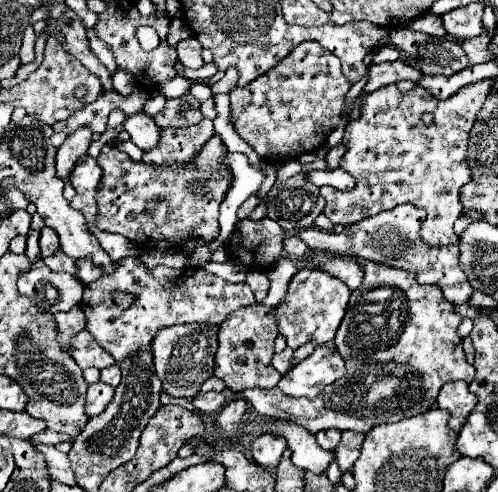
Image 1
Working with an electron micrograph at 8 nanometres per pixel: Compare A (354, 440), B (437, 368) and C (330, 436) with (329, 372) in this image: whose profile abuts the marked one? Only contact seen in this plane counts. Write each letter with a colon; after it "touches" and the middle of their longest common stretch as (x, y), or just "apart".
A: apart
B: touches (297, 395)
C: apart

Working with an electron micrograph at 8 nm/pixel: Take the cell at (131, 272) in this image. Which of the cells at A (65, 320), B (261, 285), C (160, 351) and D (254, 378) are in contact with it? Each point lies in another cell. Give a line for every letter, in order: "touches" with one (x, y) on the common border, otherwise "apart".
A: touches (84, 316)
B: touches (250, 289)
C: touches (178, 324)
D: touches (234, 310)

